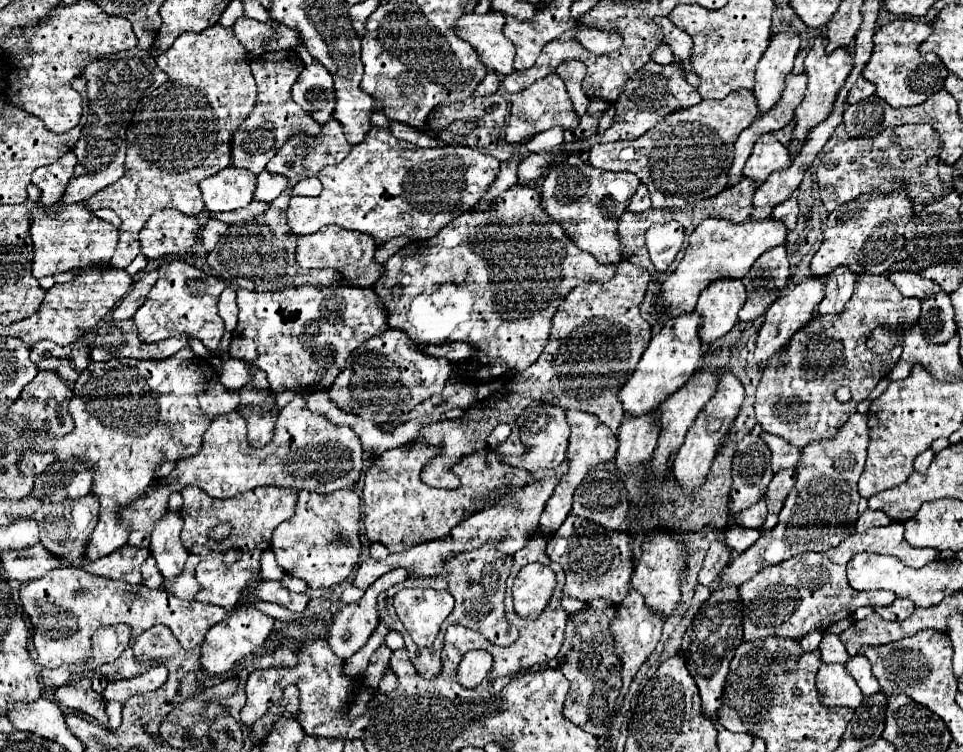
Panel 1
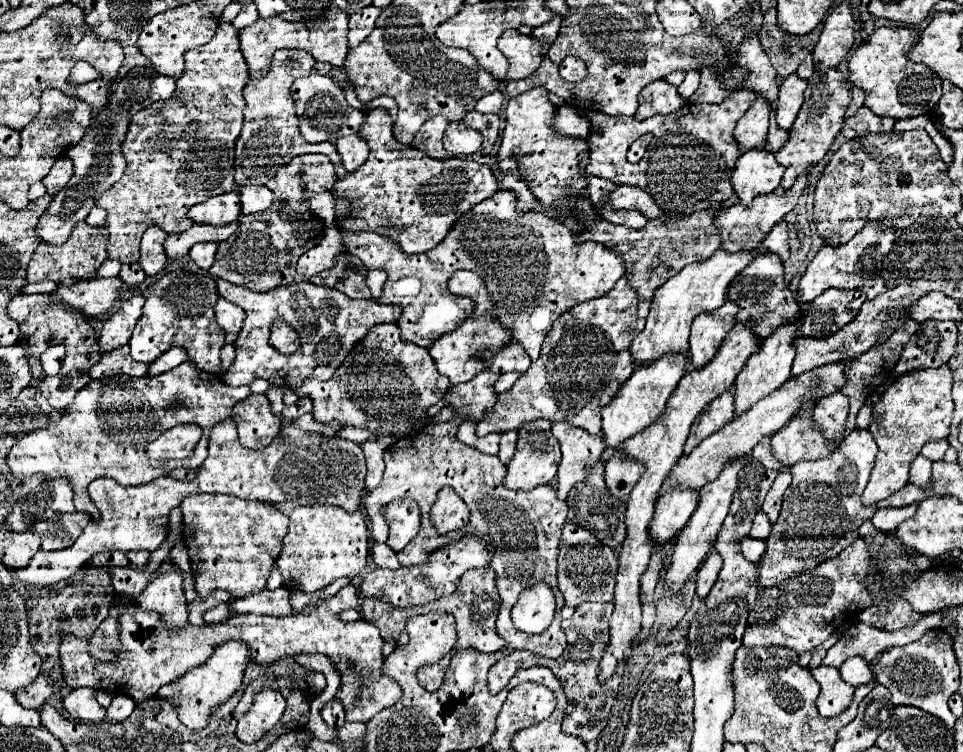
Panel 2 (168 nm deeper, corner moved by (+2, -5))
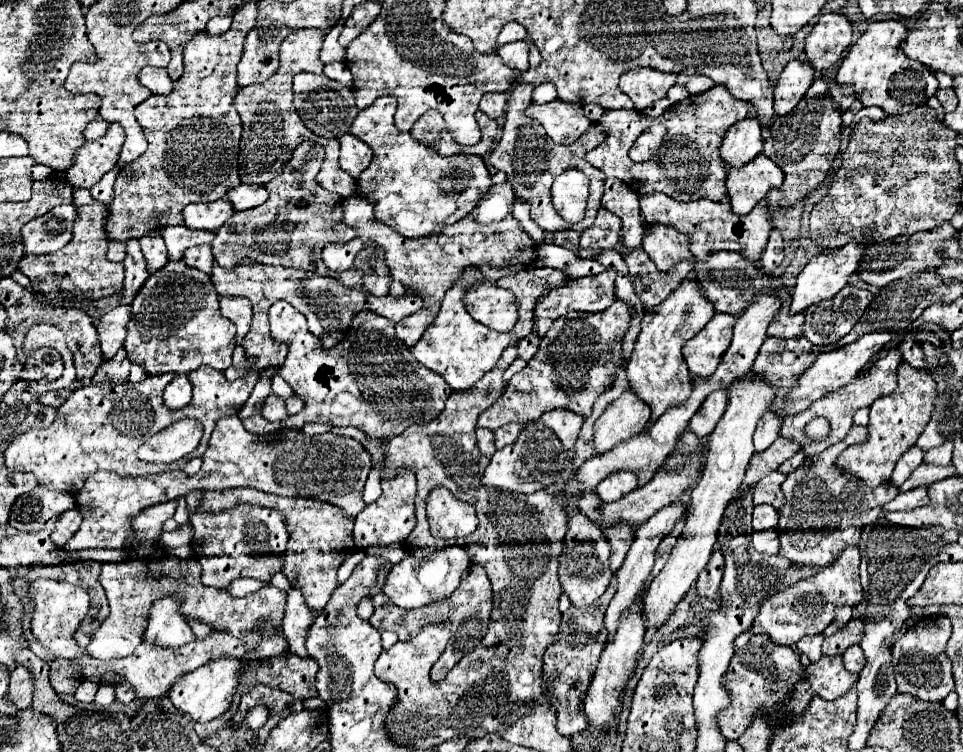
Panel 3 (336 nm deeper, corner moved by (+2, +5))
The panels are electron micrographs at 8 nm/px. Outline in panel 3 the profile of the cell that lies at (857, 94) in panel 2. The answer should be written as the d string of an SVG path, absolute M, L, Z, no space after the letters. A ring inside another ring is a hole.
M832 84L832 86L830 86L828 96L832 98L834 108L840 110L840 112L846 112L846 110L850 108L850 104L856 100L852 88L844 88L844 86L838 86L838 84Z

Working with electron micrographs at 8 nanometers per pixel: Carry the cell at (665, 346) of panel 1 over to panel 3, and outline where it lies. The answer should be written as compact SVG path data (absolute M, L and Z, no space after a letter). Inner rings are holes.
M628 388L624 396L612 402L594 424L596 454L604 454L616 444L644 432L648 420L650 408Z

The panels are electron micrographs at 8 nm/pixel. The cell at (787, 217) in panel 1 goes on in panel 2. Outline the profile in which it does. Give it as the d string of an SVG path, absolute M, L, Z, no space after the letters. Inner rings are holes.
M780 220L776 222L776 226L770 230L770 234L762 240L762 246L760 246L762 252L776 252L782 260L788 258L788 228L786 228L786 222Z

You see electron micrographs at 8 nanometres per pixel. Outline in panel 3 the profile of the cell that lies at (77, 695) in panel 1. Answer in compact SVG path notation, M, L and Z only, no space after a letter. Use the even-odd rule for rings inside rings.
M84 680L84 682L80 684L80 688L76 690L74 698L76 698L76 700L80 700L80 702L92 702L92 700L94 700L94 694L96 694L96 690L98 690L98 686L96 686L94 682L90 682L90 680Z

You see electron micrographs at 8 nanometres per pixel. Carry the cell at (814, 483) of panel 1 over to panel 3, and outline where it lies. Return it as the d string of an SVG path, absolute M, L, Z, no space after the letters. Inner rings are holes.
M854 424L848 436L826 448L820 456L806 458L794 472L786 476L782 482L782 492L786 496L786 504L780 510L780 554L792 560L794 564L832 564L848 546L856 546L860 542L860 534L864 526L874 526L882 514L886 502L898 496L898 486L884 486L884 488L868 488L860 484L854 476L836 474L836 456L850 444L862 443L868 439L867 427Z

